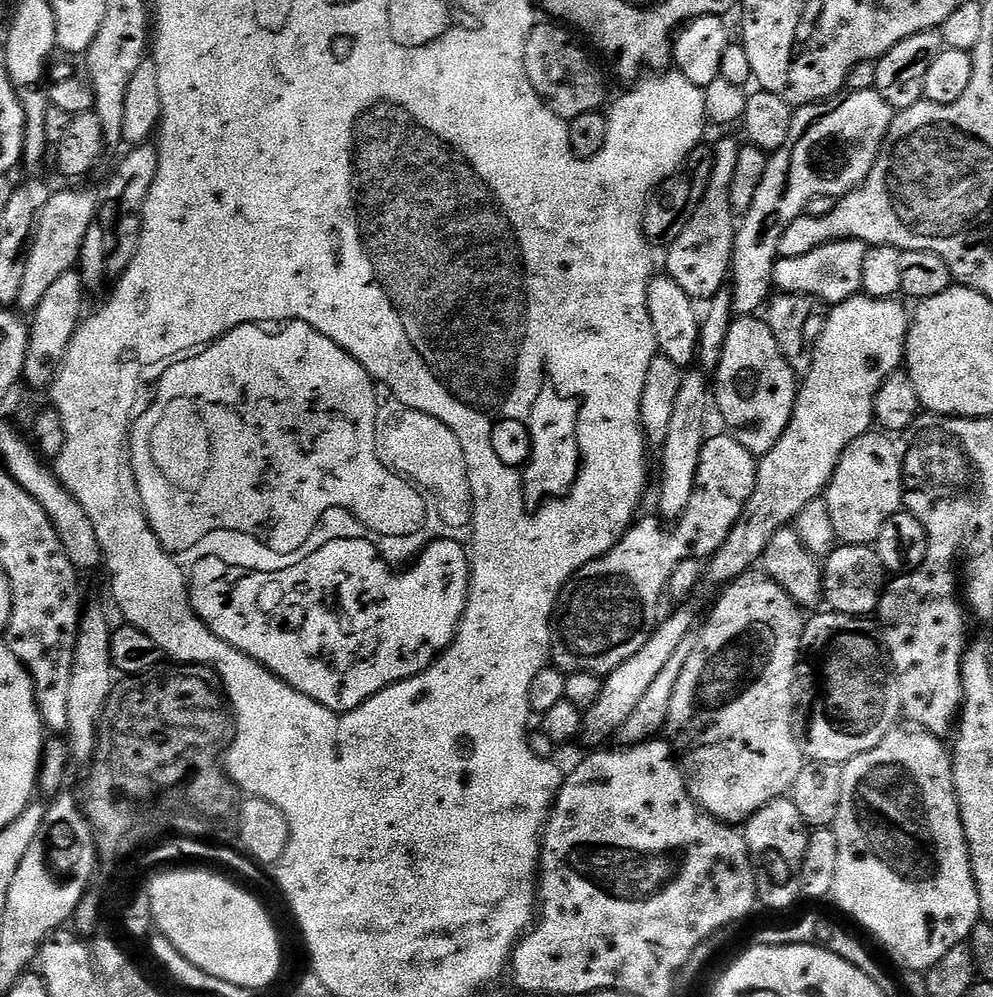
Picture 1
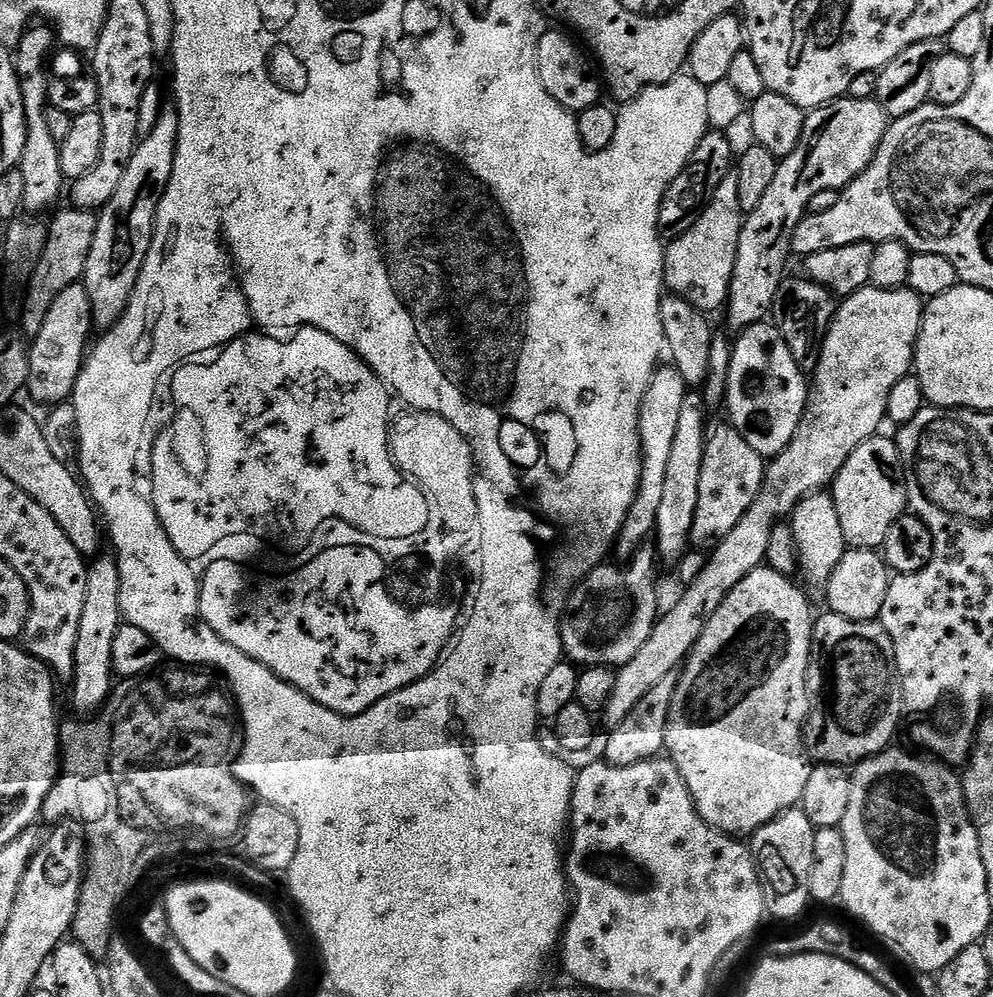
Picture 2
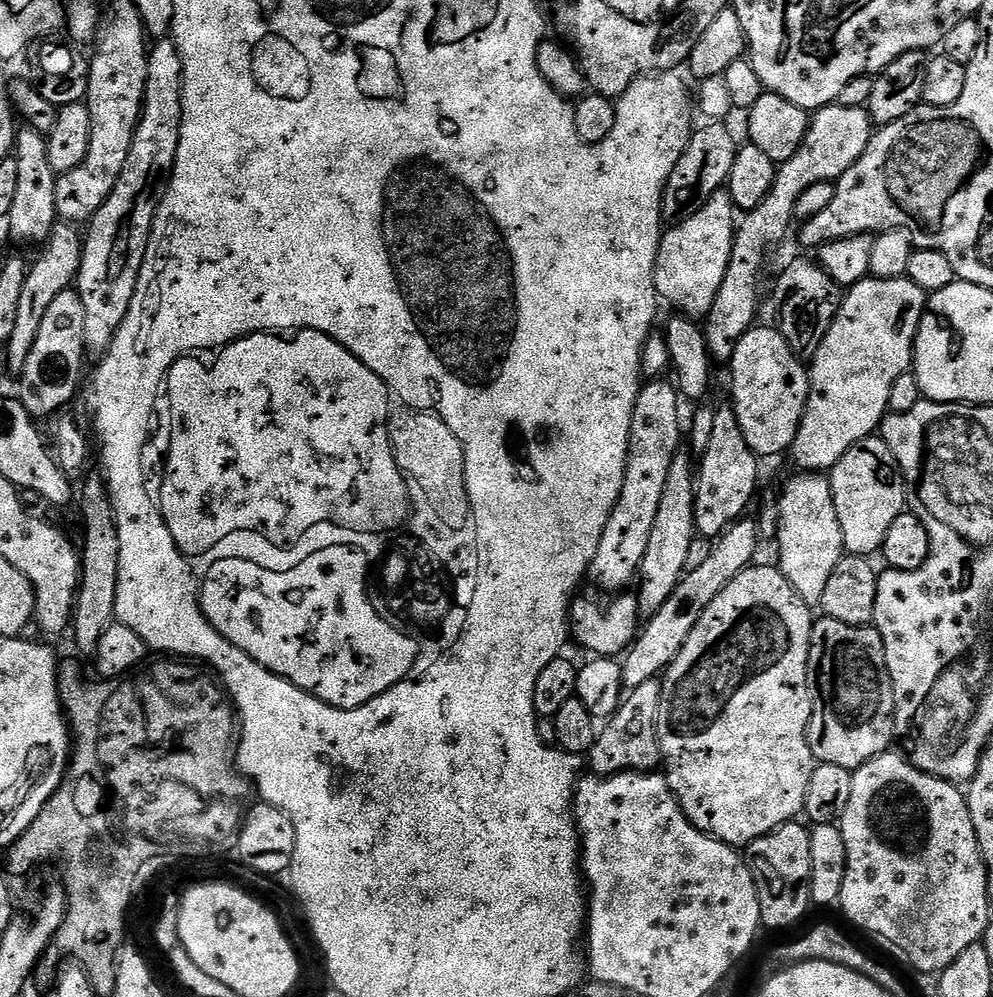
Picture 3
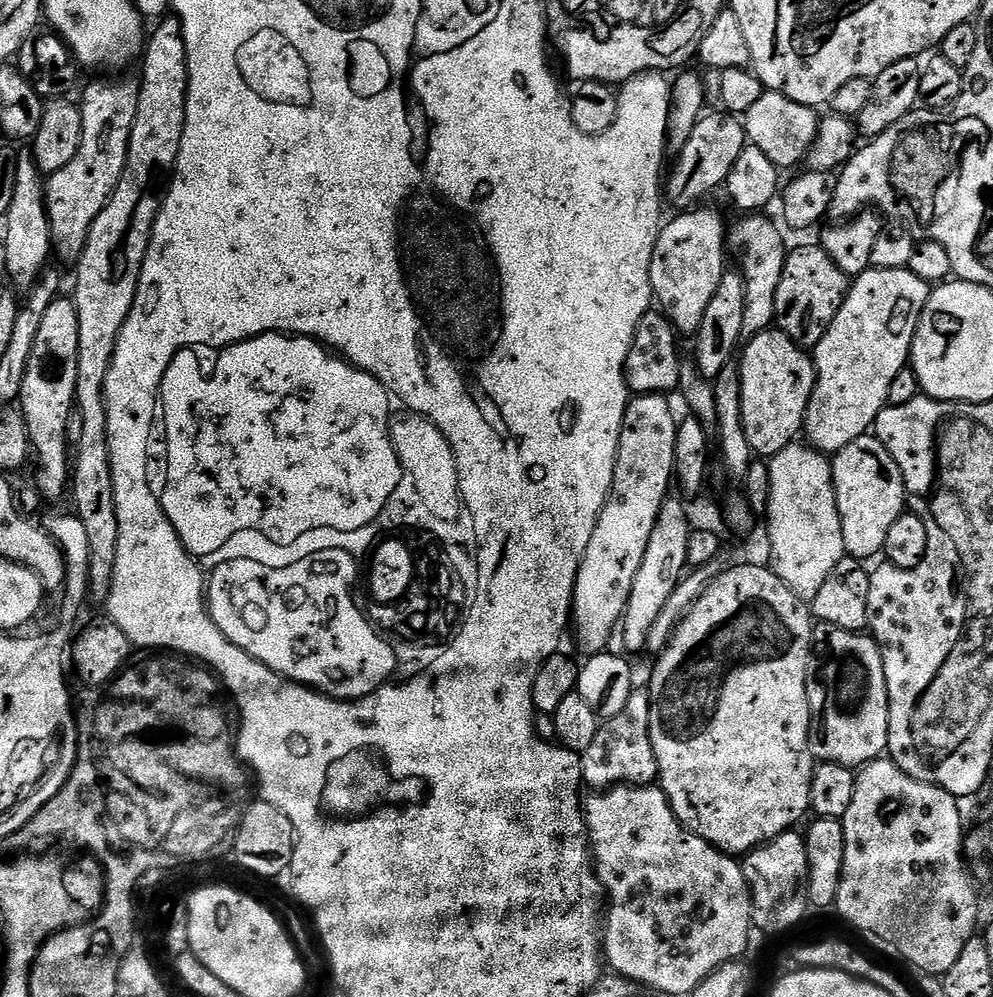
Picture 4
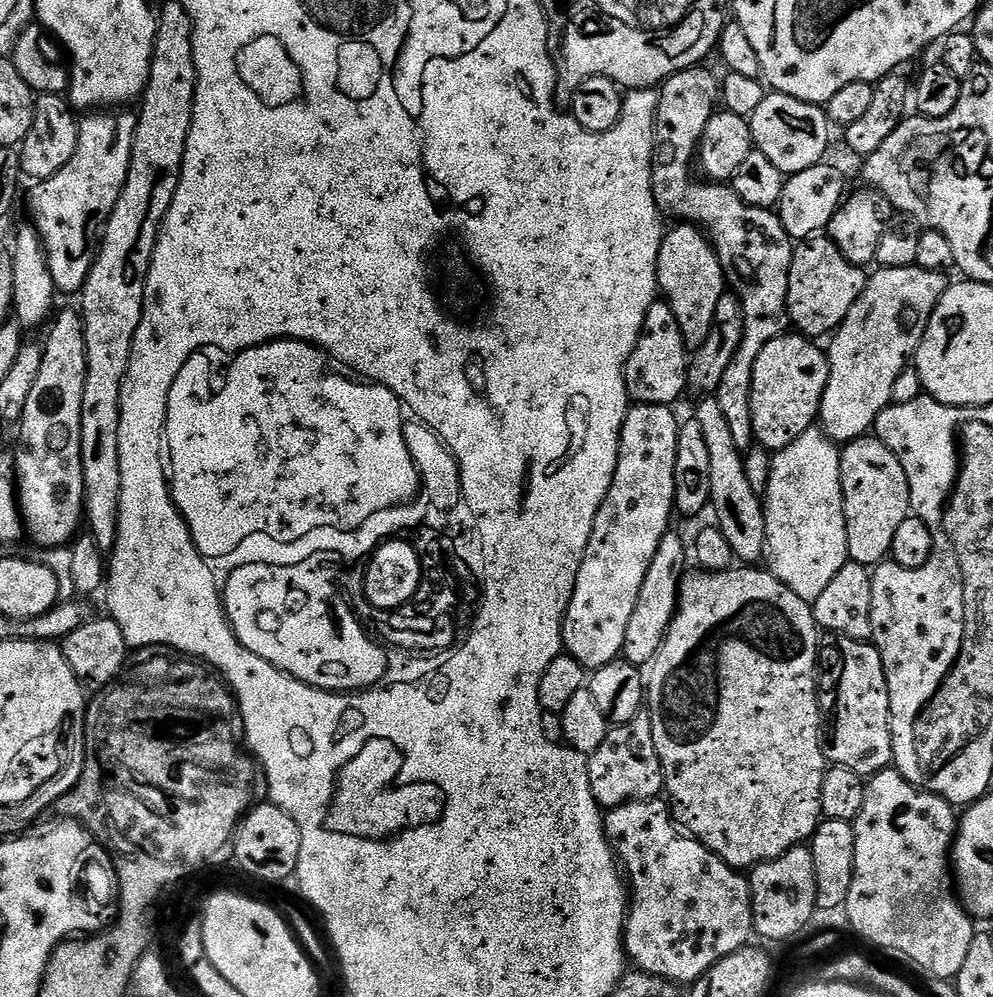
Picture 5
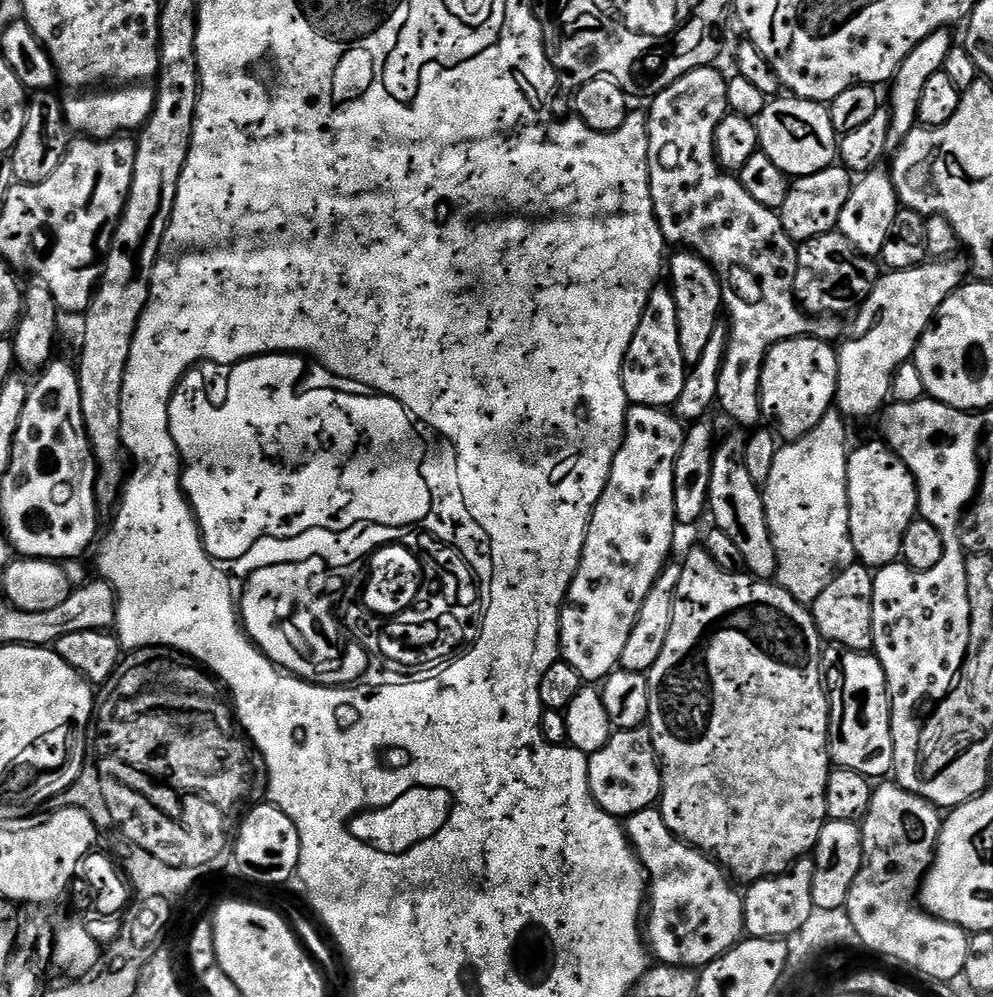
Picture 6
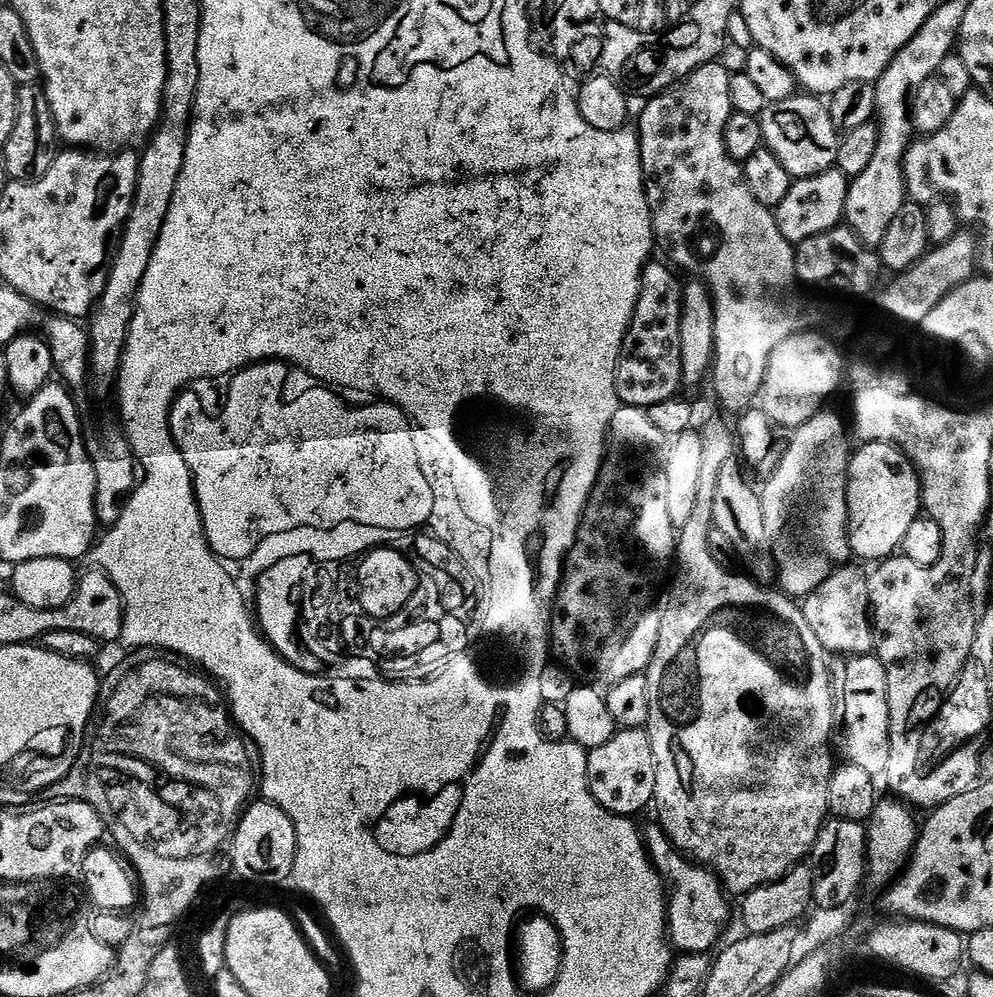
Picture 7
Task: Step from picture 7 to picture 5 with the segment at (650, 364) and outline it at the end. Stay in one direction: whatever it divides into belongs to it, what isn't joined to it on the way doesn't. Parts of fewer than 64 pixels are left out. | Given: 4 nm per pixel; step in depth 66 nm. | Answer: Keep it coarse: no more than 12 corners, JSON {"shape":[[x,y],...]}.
{"shape":[[667,302],[650,306],[624,367],[636,404],[675,405],[690,349]]}

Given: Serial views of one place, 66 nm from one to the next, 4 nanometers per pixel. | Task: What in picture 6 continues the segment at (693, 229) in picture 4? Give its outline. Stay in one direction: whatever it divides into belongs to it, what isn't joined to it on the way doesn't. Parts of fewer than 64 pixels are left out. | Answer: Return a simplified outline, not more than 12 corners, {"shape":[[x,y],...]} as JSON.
{"shape":[[701,256],[667,261],[685,365],[722,320],[720,278]]}

